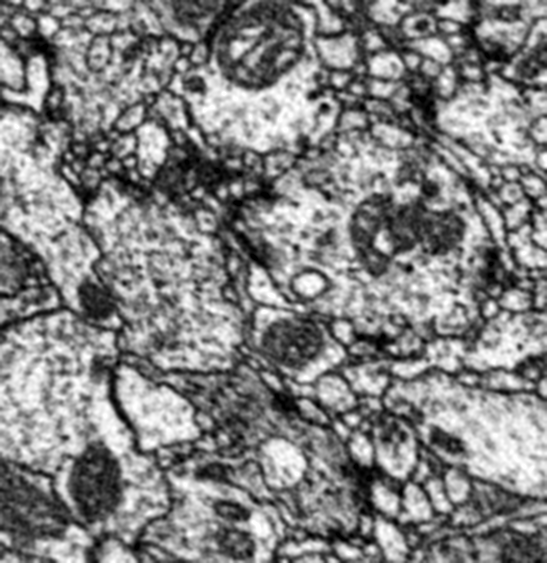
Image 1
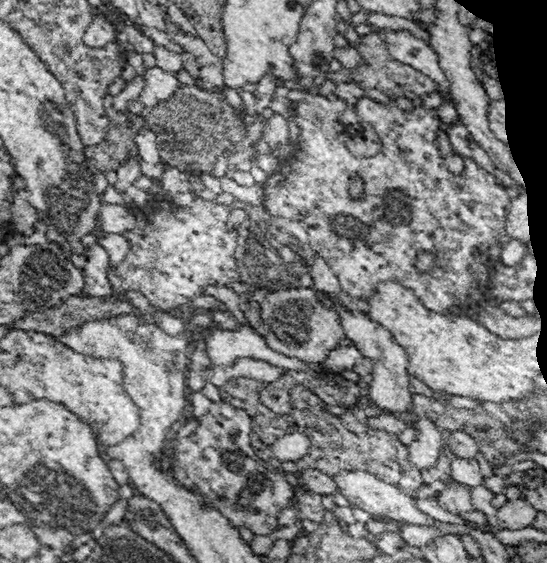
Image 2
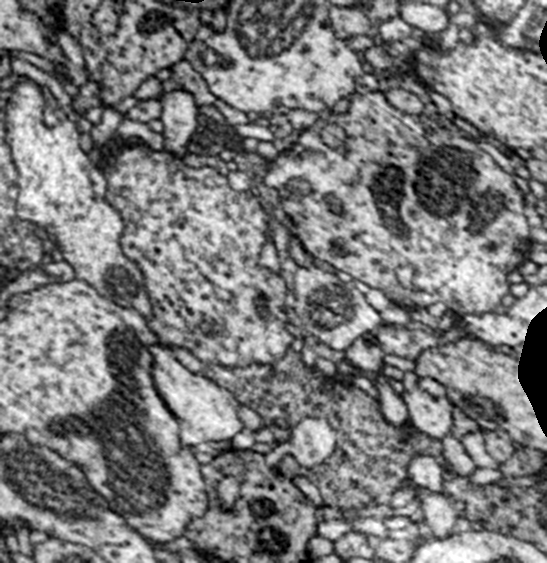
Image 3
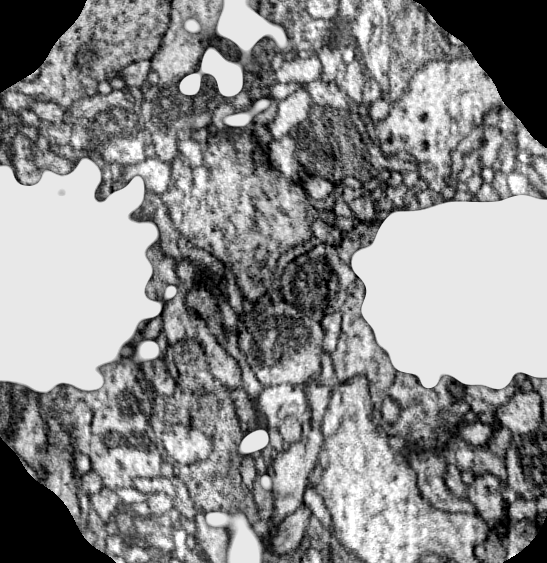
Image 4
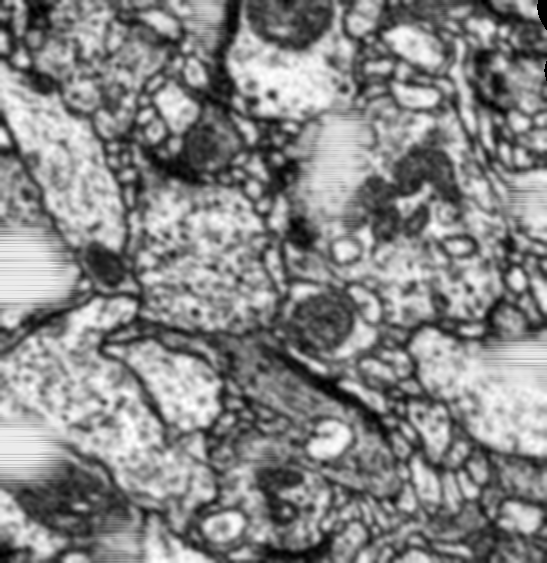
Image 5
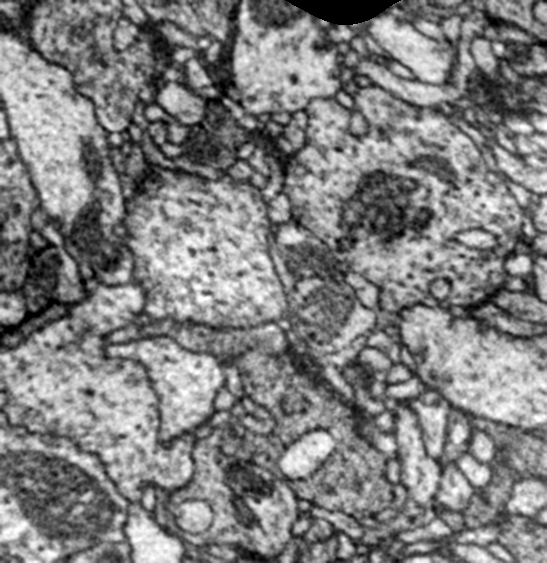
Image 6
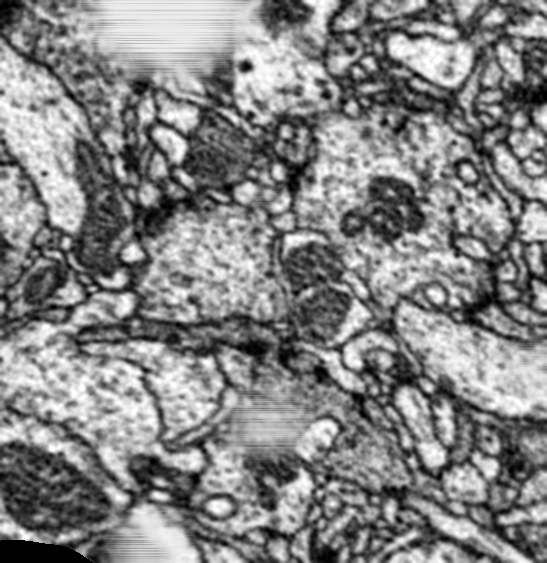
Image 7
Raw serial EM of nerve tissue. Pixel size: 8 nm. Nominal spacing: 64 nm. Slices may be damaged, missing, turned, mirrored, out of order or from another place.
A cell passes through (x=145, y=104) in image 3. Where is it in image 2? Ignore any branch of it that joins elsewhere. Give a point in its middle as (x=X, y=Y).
(x=128, y=174)

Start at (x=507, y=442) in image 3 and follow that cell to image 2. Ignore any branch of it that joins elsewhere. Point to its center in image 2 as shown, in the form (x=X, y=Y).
(x=462, y=445)

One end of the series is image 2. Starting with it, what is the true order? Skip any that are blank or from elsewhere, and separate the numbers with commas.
2, 4, 7, 6, 5, 1, 3

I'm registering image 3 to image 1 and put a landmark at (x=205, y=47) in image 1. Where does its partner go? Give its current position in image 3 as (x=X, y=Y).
(x=221, y=21)

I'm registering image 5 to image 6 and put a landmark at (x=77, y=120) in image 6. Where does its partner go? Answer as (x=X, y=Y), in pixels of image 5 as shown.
(x=79, y=133)

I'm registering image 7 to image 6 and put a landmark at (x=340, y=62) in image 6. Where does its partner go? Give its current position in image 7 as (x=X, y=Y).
(x=350, y=81)

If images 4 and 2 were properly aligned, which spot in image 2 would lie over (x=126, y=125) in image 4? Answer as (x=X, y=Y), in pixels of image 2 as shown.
(x=44, y=265)

